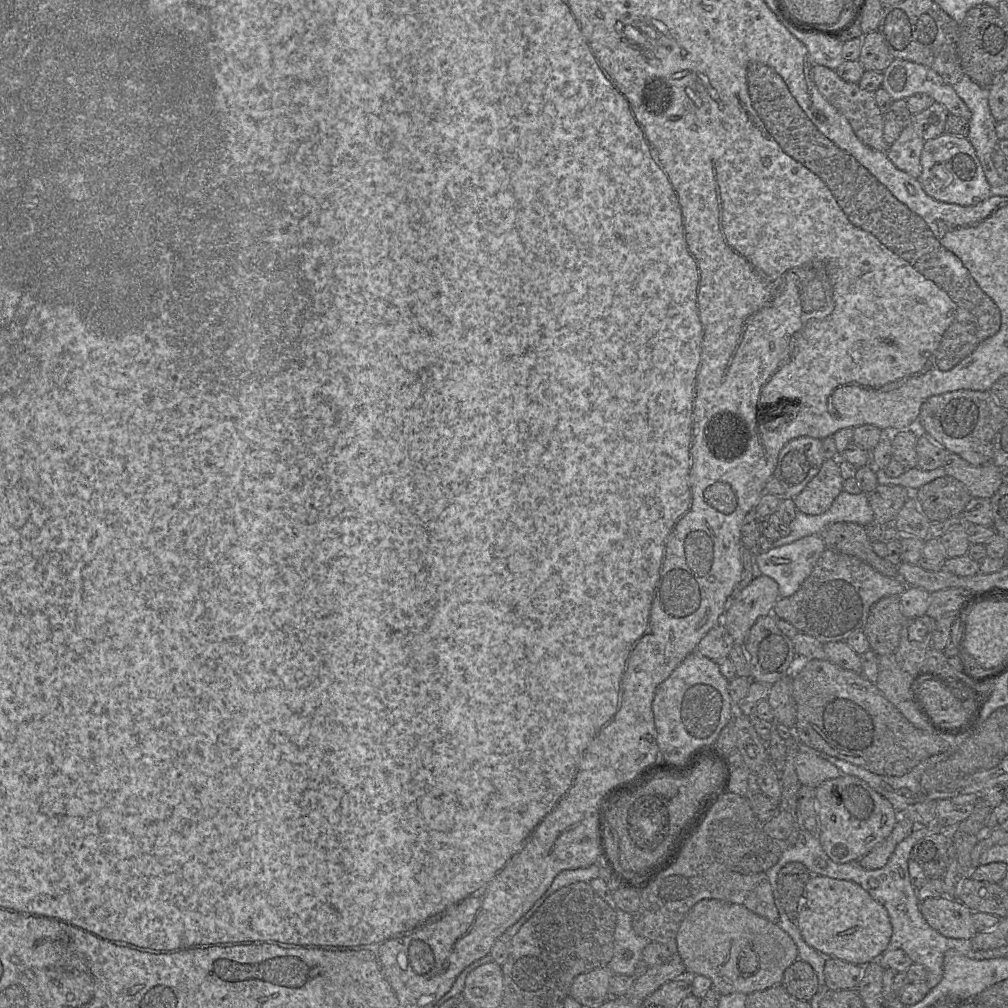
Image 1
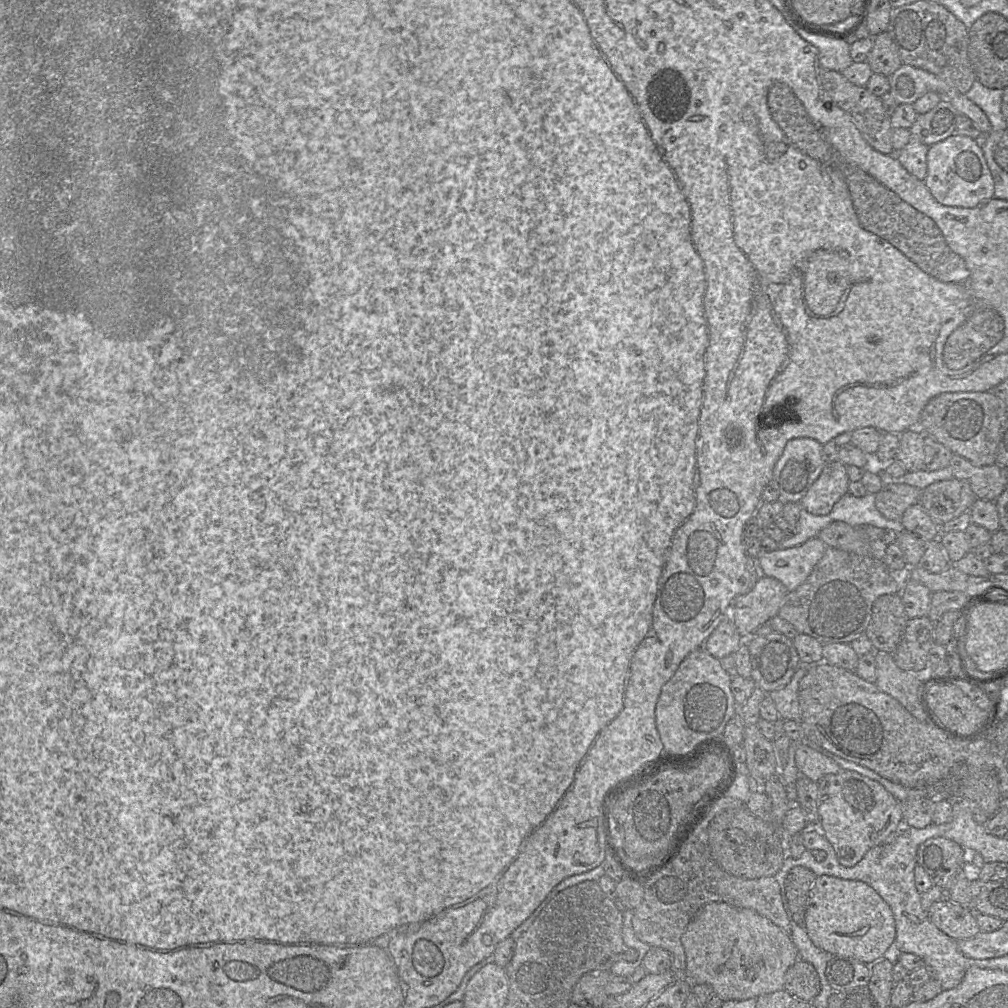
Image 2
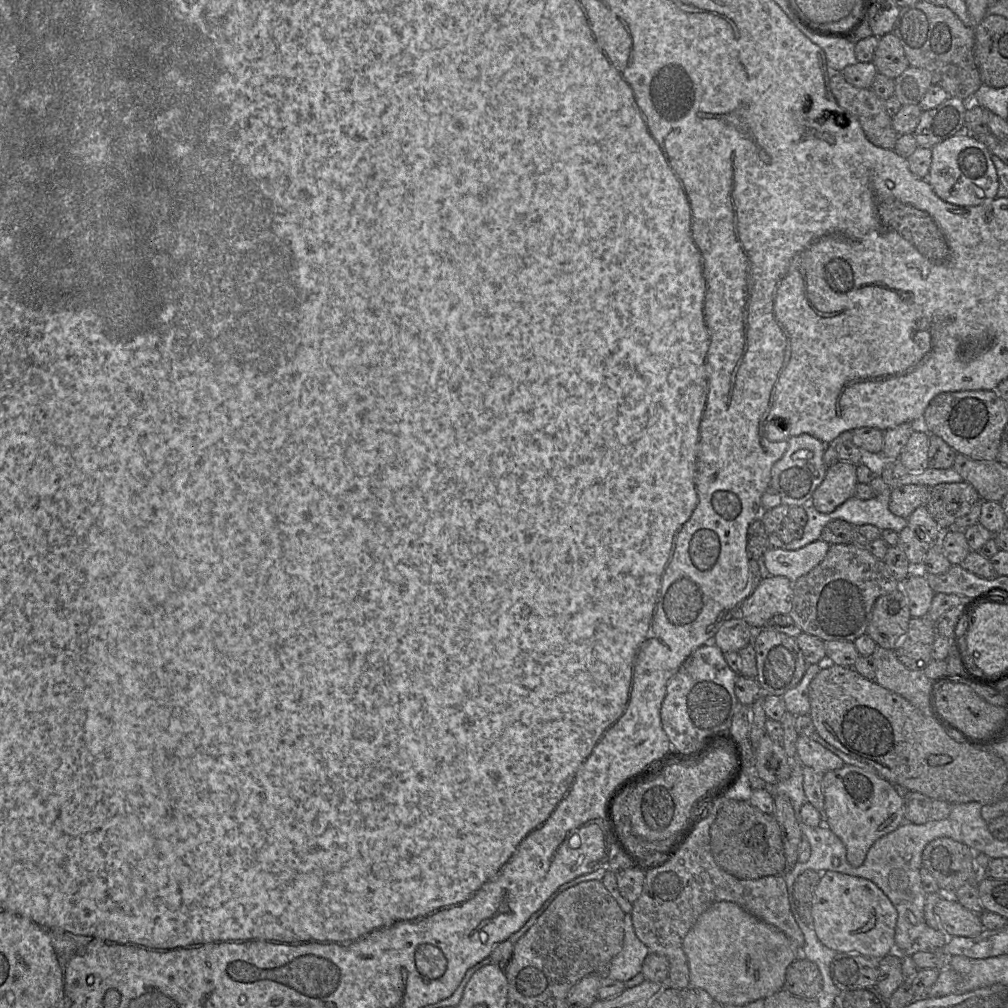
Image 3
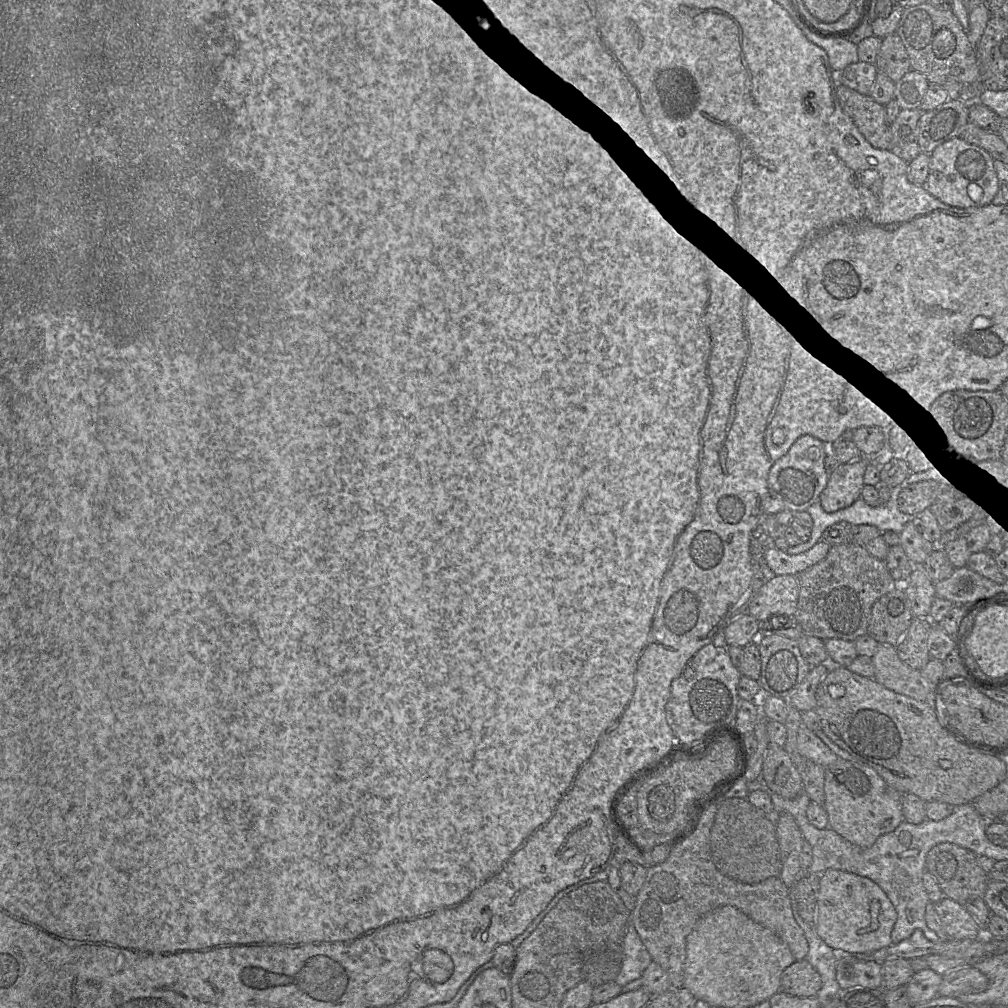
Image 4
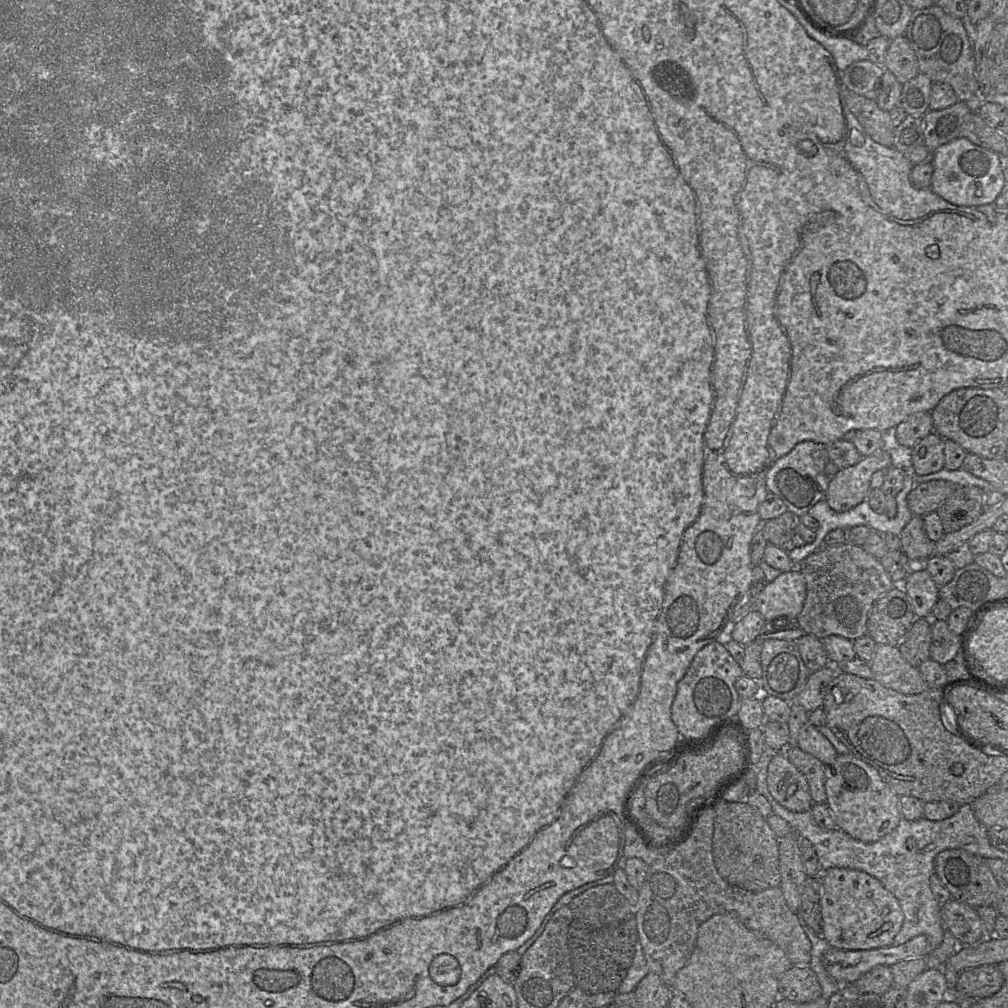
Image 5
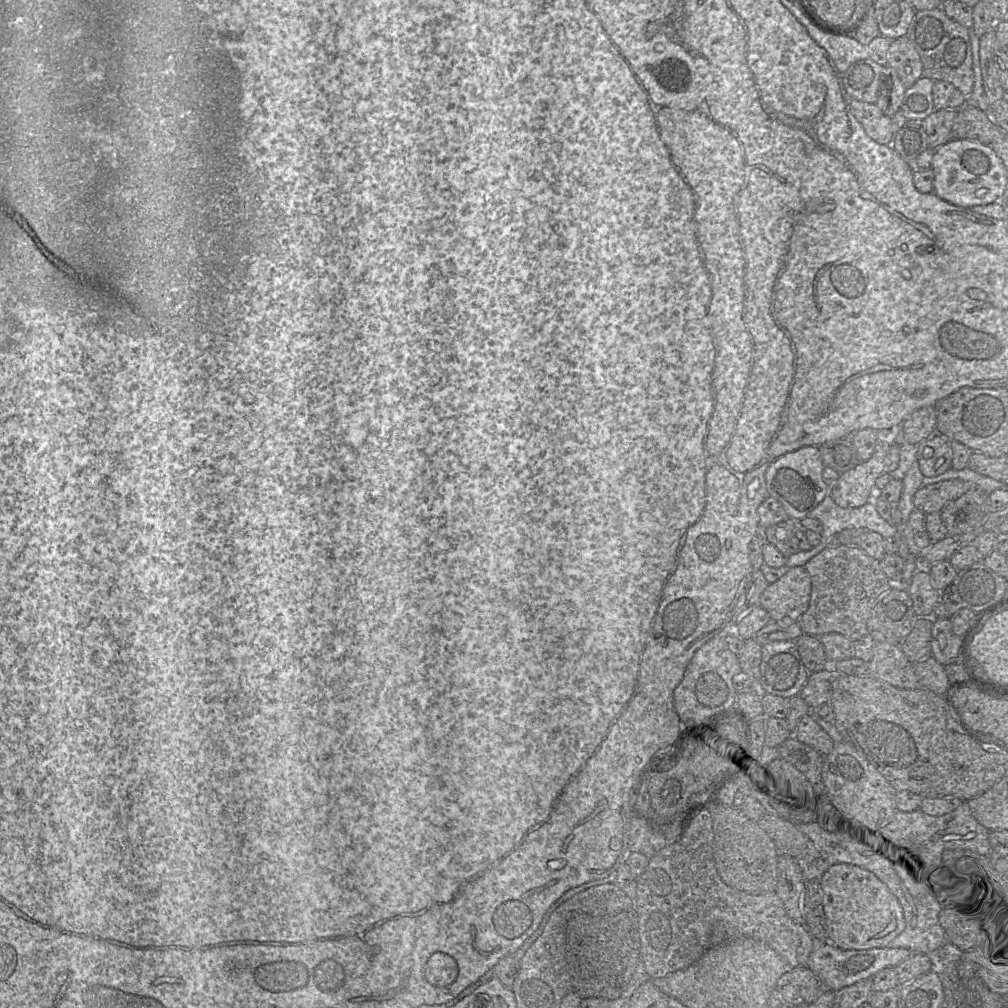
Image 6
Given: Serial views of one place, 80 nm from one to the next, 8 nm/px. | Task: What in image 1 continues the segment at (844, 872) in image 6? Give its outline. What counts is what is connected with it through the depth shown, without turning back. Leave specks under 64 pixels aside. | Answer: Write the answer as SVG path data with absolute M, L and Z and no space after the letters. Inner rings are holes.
M812 875L800 899L797 926L805 942L827 958L865 966L887 951L892 925L886 908L852 881Z

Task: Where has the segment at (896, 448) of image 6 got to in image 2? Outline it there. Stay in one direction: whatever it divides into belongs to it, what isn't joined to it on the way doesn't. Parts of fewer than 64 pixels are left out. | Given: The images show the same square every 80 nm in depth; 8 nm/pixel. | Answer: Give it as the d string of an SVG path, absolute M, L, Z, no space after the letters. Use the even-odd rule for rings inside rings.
M839 460L827 463L800 500L800 506L811 514L827 515L839 499L849 493L849 483L846 465Z

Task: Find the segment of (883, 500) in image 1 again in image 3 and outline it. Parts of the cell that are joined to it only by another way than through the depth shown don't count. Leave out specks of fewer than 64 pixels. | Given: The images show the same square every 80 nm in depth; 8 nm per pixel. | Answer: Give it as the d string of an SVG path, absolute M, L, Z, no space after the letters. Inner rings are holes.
M908 484L890 488L889 510L896 516L908 518L918 507L926 505L931 487Z

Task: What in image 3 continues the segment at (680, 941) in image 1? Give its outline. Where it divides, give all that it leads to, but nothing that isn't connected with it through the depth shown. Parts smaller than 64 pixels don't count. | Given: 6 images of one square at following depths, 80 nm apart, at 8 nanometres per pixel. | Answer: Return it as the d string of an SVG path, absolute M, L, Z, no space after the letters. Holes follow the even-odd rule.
M713 903L683 940L690 988L707 991L721 1005L743 1006L783 989L789 965L799 957L788 937L735 903Z

